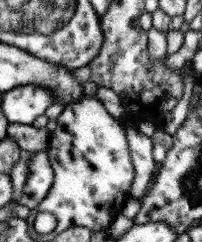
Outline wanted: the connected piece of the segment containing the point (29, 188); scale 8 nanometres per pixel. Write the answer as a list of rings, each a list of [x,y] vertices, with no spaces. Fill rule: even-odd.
[[[44,151],[31,154],[27,171],[21,194],[16,202],[32,211],[52,185],[53,171]]]

